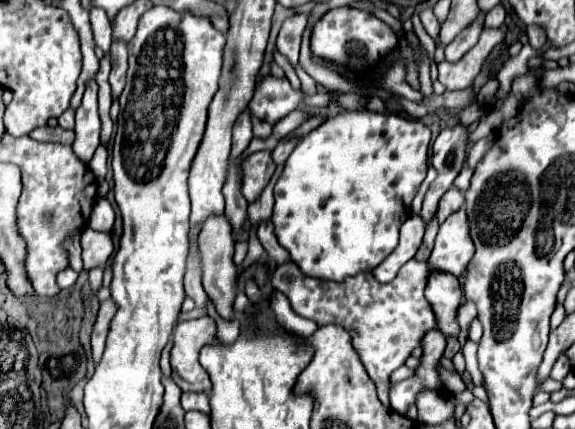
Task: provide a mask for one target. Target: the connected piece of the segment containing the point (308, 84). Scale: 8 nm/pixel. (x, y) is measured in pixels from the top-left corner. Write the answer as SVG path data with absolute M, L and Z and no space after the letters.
M298 66L296 68L296 74L298 74L298 78L300 78L300 82L302 82L302 90L304 90L304 94L306 96L314 96L316 94L316 82Z

